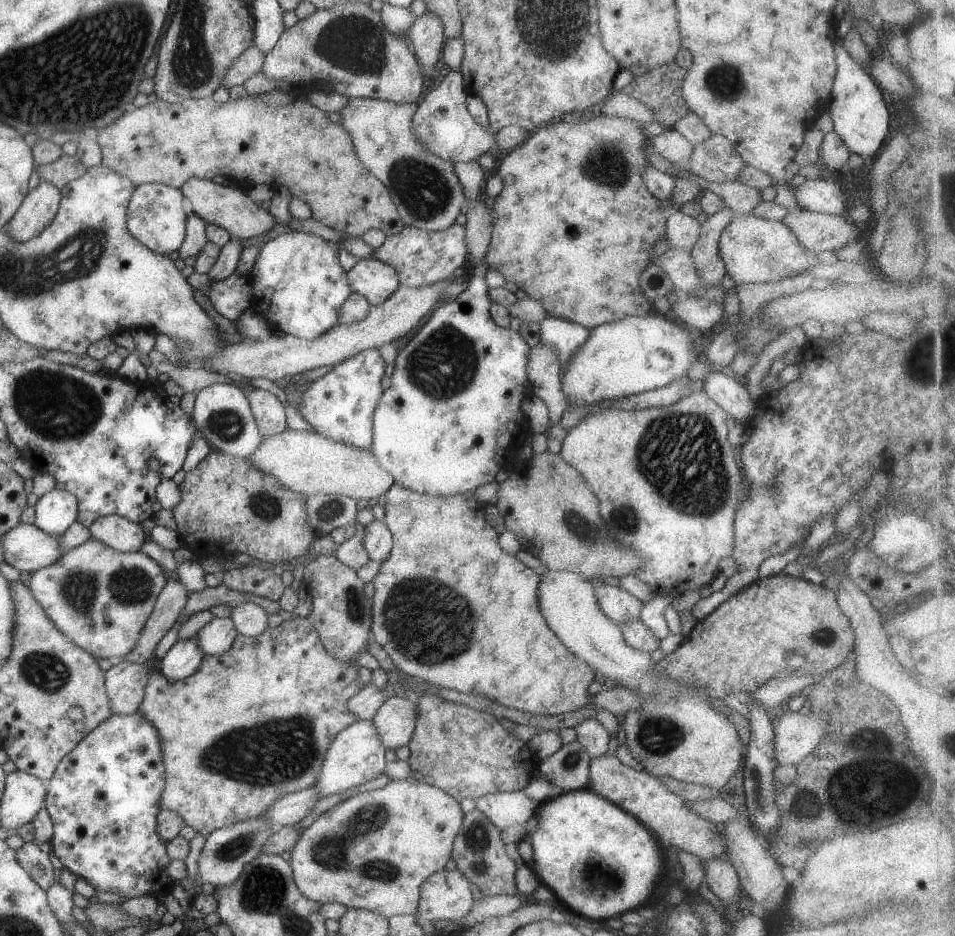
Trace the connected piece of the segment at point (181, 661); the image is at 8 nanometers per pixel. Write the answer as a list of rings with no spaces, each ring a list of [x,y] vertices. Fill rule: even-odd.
[[[195,637],[177,639],[160,658],[158,671],[169,680],[179,680],[192,675],[202,659],[202,650]]]

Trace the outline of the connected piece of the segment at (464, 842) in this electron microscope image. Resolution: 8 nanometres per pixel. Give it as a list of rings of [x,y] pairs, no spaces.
[[[479,810],[463,814],[461,826],[453,837],[450,857],[457,869],[471,884],[475,884],[483,895],[514,895],[516,884],[514,872],[515,863],[507,857],[500,839],[500,830],[491,824]]]

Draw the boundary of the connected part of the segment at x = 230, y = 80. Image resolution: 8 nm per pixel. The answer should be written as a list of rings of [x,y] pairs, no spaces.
[[[249,45],[227,69],[226,75],[222,78],[221,86],[228,89],[233,85],[242,85],[247,78],[262,69],[265,55],[266,53],[261,52],[255,45]]]

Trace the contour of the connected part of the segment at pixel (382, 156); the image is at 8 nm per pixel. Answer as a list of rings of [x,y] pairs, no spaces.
[[[351,97],[334,118],[350,134],[353,150],[361,164],[387,189],[404,224],[427,232],[442,231],[454,223],[466,198],[453,165],[430,153],[411,132],[410,118],[415,107],[416,104],[400,105],[381,99]]]

